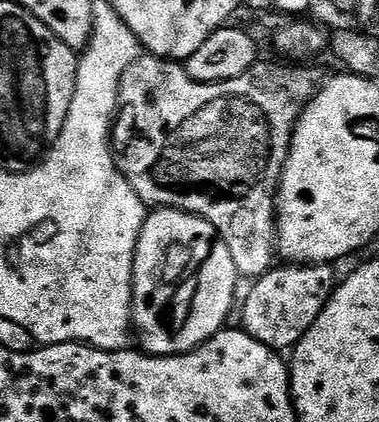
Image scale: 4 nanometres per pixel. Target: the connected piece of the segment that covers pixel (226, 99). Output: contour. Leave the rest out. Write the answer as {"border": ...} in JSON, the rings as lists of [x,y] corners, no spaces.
{"border":[[[150,54],[140,55],[139,59],[134,60],[129,65],[119,80],[117,111],[113,117],[113,127],[109,141],[117,170],[127,179],[129,186],[133,186],[133,190],[142,198],[144,204],[152,209],[176,208],[182,212],[200,216],[205,222],[209,222],[209,226],[215,228],[216,237],[223,240],[225,246],[229,246],[229,254],[233,257],[233,266],[240,277],[251,276],[250,278],[258,278],[264,276],[276,263],[275,201],[277,199],[277,188],[273,183],[273,177],[277,178],[283,173],[283,166],[289,155],[291,133],[295,129],[295,123],[299,119],[300,113],[307,107],[307,103],[315,96],[321,84],[321,75],[319,76],[319,72],[315,68],[292,66],[287,62],[275,63],[277,64],[256,62],[250,70],[237,78],[229,78],[216,84],[202,84],[193,78],[189,78],[187,69],[182,63],[165,60]]]}

